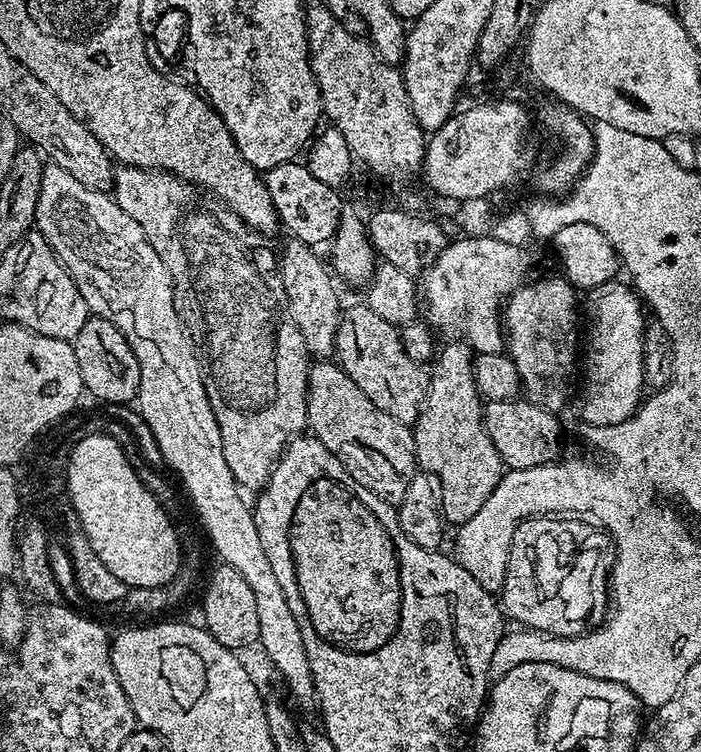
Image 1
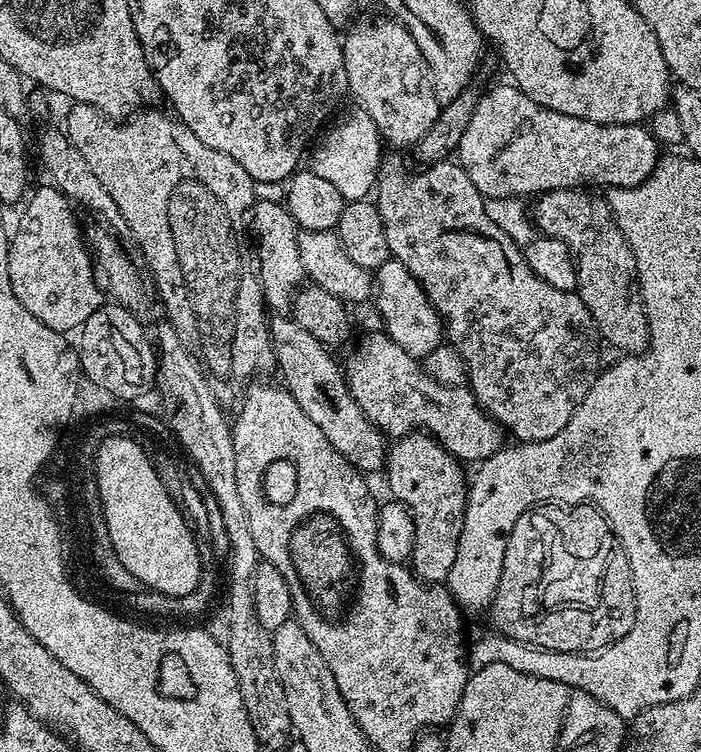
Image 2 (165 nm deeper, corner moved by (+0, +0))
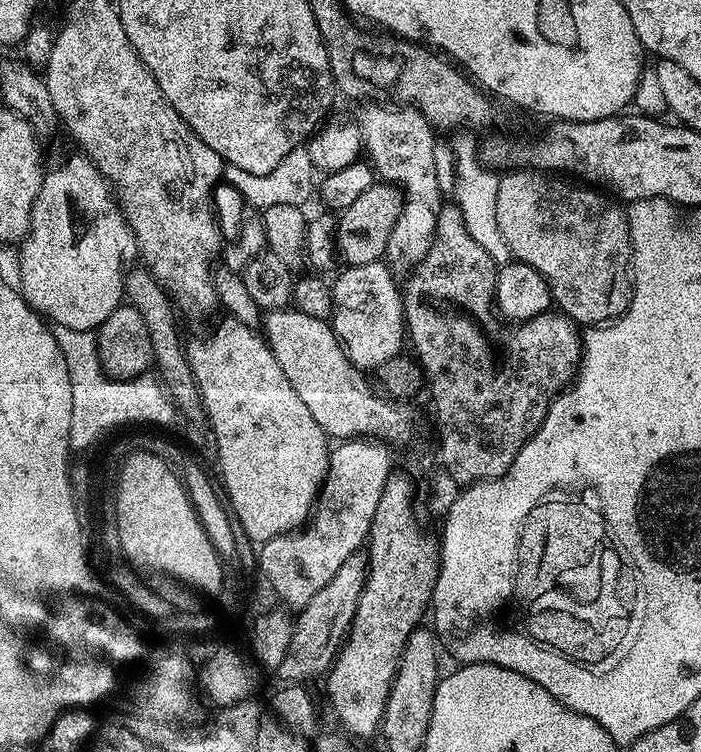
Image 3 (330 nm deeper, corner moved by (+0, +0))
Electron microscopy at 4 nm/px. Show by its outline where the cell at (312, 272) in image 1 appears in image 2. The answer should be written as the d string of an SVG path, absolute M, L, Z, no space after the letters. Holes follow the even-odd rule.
M257 199L250 214L250 222L265 305L275 315L287 315L291 311L292 299L305 279L301 254L298 253L300 230L282 202Z

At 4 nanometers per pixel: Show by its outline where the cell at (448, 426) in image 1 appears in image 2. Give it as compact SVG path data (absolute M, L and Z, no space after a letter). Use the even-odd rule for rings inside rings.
M413 430L387 449L386 473L391 499L407 506L414 522L410 567L425 582L447 581L450 566L454 566L454 558L458 558L469 485L460 468L463 468L461 461L455 460L427 432Z

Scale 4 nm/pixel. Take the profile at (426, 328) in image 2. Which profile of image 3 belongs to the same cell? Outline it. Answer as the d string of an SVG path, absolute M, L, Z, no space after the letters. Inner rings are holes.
M375 260L366 266L348 266L343 269L345 272L337 278L333 284L330 284L330 291L332 294L332 315L330 317L330 325L336 331L336 336L340 339L340 345L344 347L344 353L348 355L348 360L356 368L361 370L369 370L368 368L376 368L376 370L383 369L384 363L388 360L393 360L394 357L401 355L403 344L406 344L406 321L404 319L404 302L402 299L402 292L396 289L396 282L392 270L387 263Z

